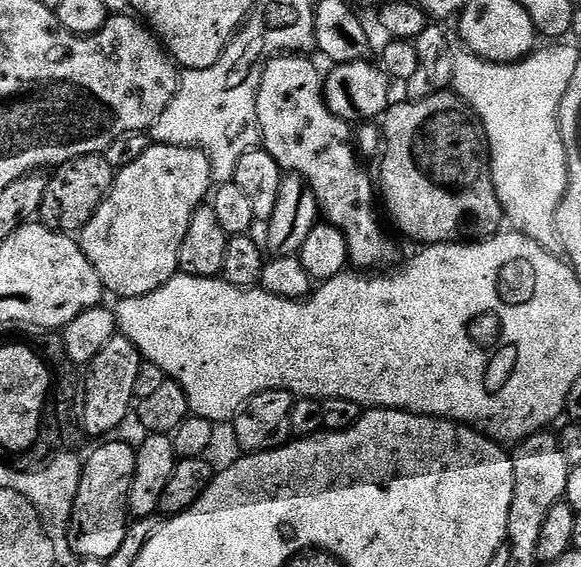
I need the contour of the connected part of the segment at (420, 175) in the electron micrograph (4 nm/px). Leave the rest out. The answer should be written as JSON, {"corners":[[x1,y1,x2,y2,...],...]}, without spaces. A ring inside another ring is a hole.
{"corners":[[453,92,403,101,395,101,380,122,384,139,380,198,395,228,426,246,493,238,504,215,490,175,486,134,474,109]]}

